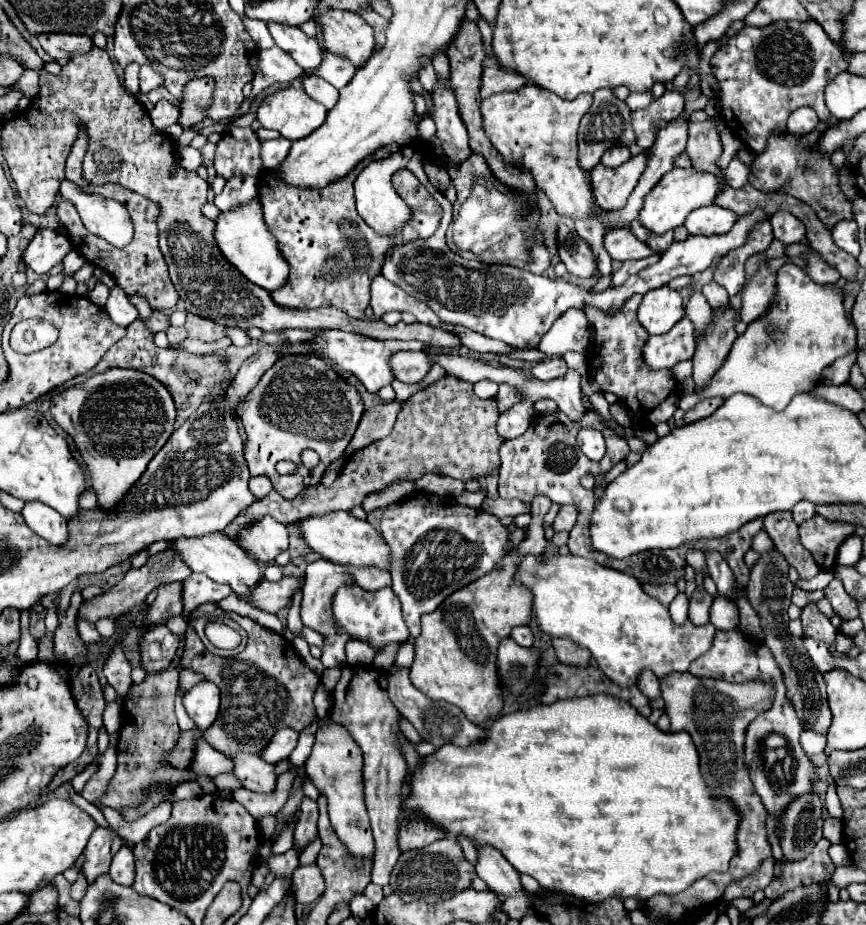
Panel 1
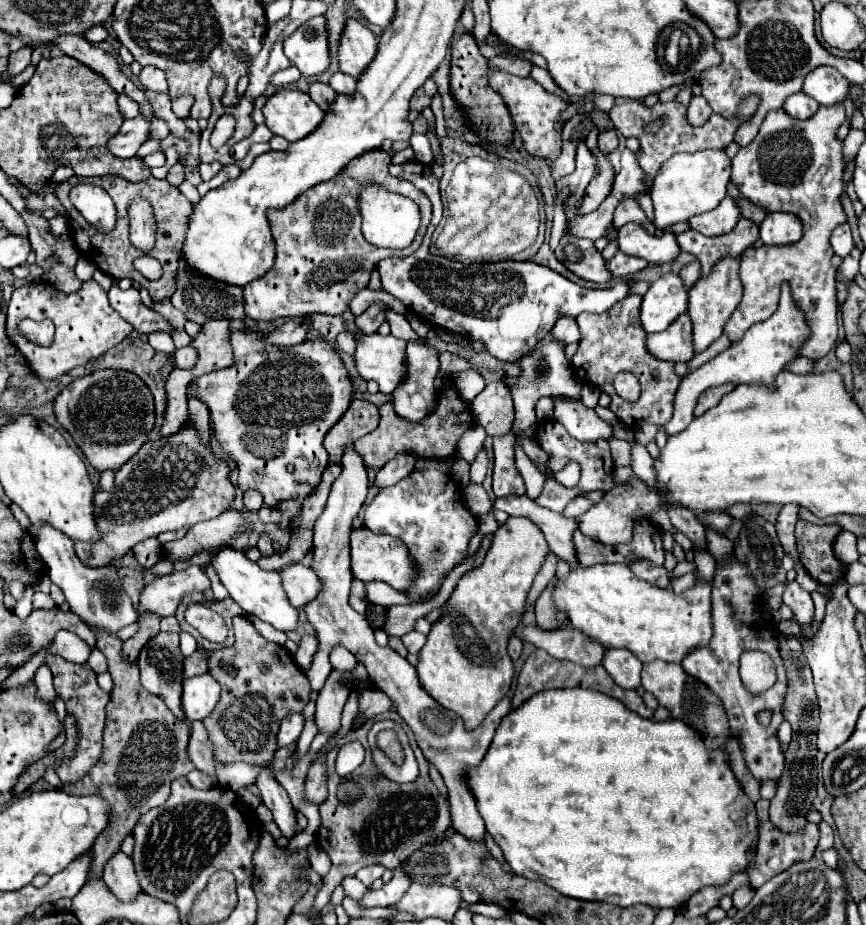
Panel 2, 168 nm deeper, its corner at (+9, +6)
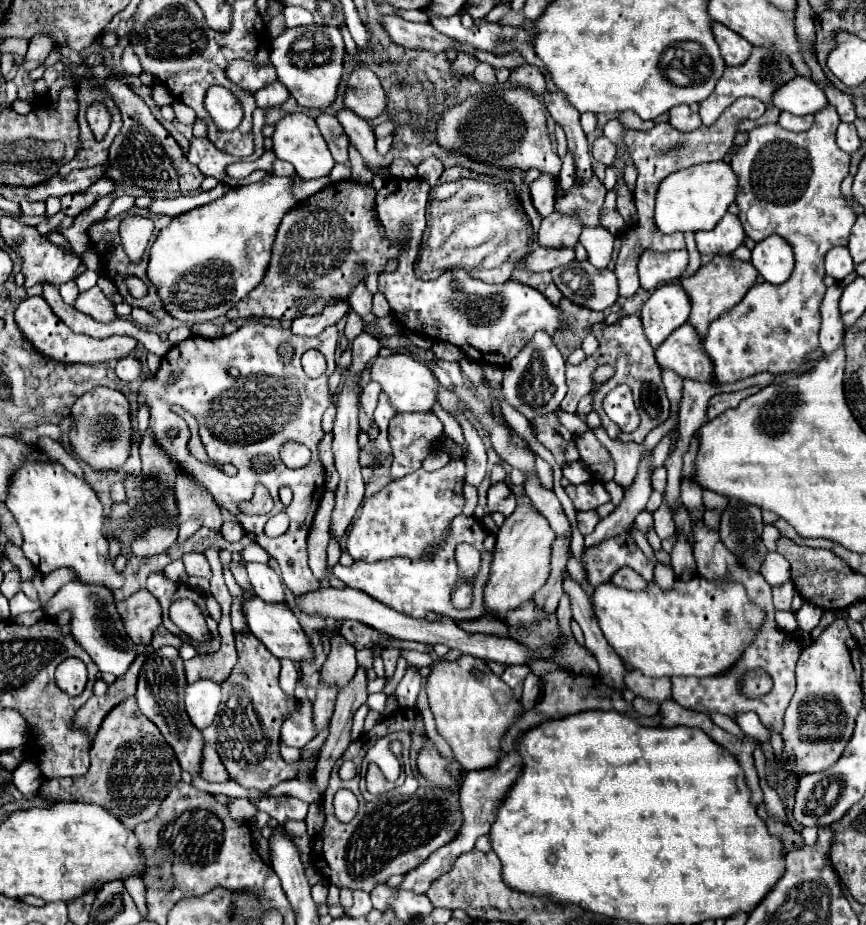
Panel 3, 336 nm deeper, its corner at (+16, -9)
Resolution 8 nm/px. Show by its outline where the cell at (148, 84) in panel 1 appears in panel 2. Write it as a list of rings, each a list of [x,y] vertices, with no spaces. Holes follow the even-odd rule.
[[[143,67],[141,75],[139,75],[139,81],[145,89],[159,91],[159,93],[167,93],[167,87],[169,87],[165,73],[157,67]]]

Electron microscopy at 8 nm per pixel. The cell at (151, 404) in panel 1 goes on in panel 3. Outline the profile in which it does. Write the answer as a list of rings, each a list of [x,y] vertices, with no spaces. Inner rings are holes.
[[[98,386],[84,396],[80,396],[70,412],[72,428],[70,428],[70,444],[74,454],[84,460],[92,470],[118,470],[130,456],[132,444],[132,418],[130,418],[130,404],[126,396],[118,390]]]

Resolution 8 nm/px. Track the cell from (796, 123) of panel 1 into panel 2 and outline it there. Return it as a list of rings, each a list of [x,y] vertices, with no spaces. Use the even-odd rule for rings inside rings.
[[[797,93],[797,95],[791,95],[791,97],[785,101],[783,109],[785,109],[791,117],[795,117],[795,119],[809,119],[811,115],[817,113],[819,103],[817,103],[815,99],[811,99],[811,97],[807,97],[805,93]]]

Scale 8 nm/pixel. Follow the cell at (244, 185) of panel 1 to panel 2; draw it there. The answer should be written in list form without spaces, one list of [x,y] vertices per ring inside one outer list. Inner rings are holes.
[[[227,165],[227,167],[223,167],[211,181],[201,183],[201,185],[199,185],[199,193],[205,195],[207,191],[211,191],[211,189],[215,189],[215,187],[219,187],[219,185],[231,181],[231,179],[235,179],[239,173],[241,173],[241,171],[237,171],[237,165]]]

